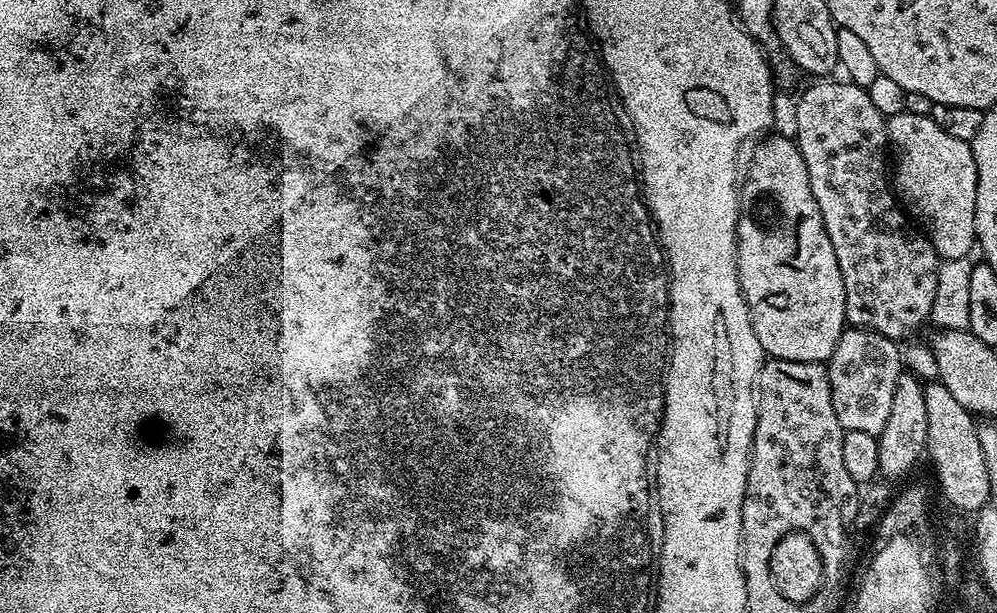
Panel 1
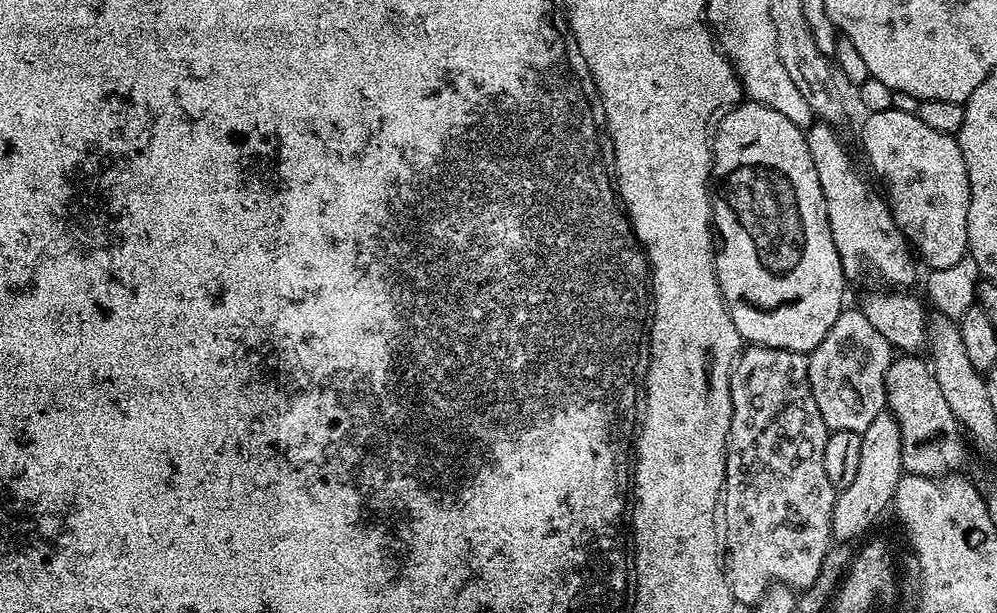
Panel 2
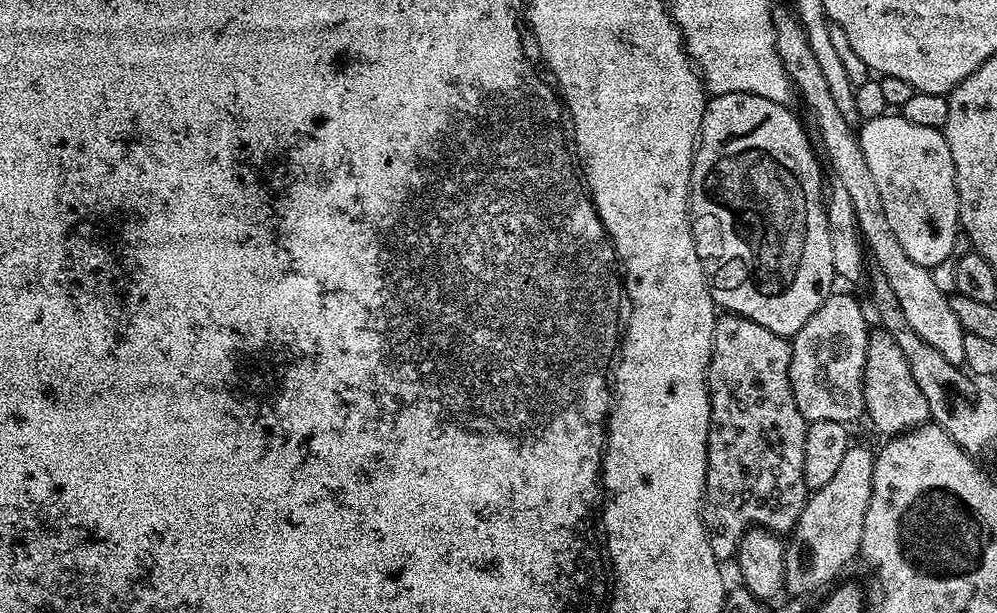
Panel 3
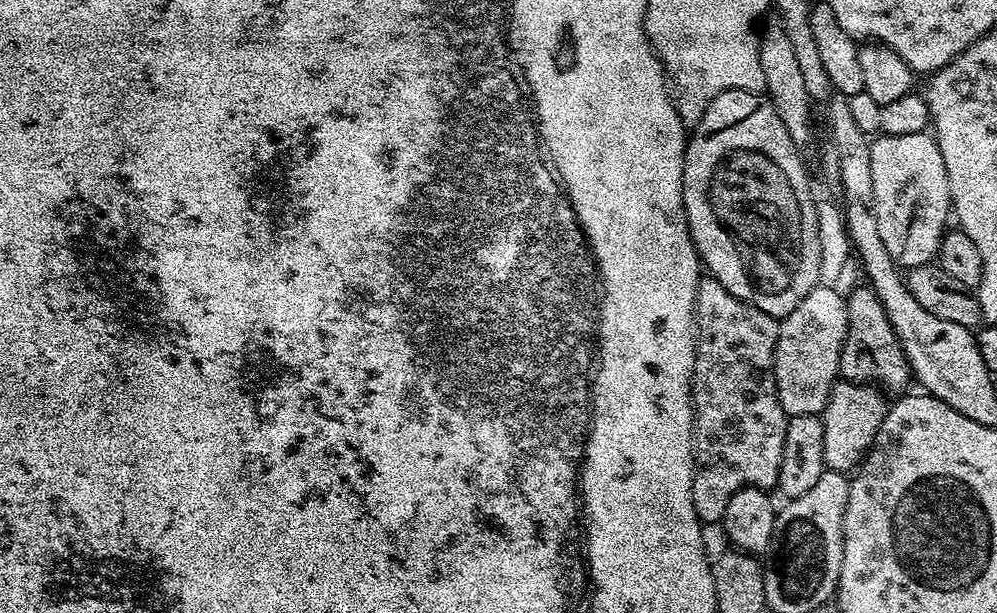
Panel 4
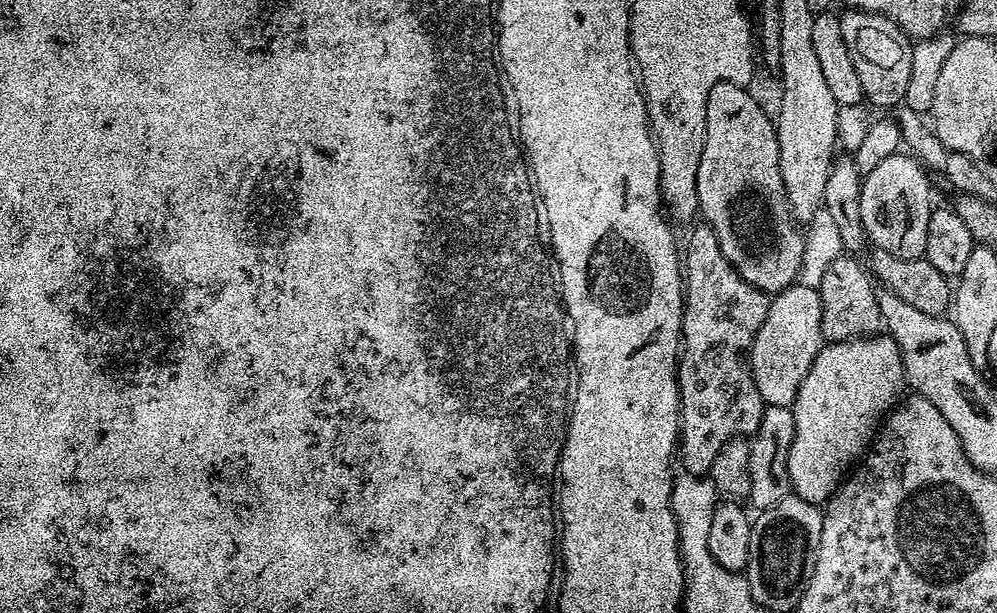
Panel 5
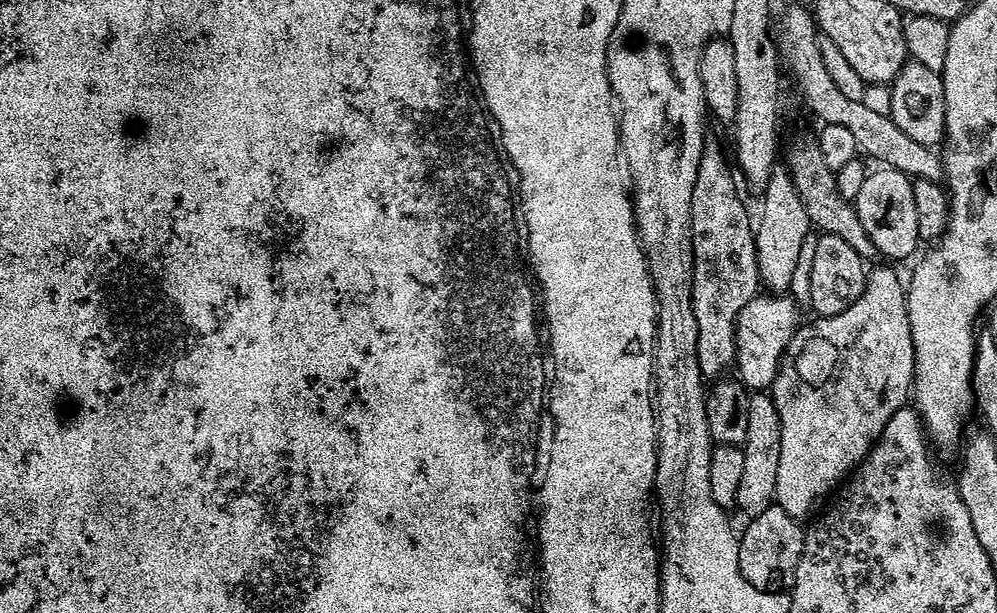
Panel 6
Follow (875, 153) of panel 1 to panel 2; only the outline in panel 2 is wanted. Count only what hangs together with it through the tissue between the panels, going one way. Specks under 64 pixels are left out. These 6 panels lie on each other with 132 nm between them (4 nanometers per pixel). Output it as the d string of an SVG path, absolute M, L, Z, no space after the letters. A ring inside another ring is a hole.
M814 122L806 129L808 149L818 170L818 182L826 198L826 214L844 275L852 281L863 272L873 272L888 283L885 285L912 286L908 284L915 282L918 265L914 249L902 230L898 230L885 197L864 181L863 174L856 169L847 146L836 132L839 131L833 125L823 122Z

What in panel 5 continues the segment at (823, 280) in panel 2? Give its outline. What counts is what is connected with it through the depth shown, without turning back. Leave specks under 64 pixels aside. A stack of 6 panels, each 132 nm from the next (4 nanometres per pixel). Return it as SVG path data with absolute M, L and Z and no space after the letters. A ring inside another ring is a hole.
M718 82L710 90L706 98L706 142L702 146L702 162L698 162L697 186L698 202L700 203L698 212L703 223L712 228L718 240L718 246L722 248L722 254L726 254L726 262L739 274L750 286L754 286L765 294L775 294L781 292L783 288L790 288L797 283L800 275L800 263L803 258L804 233L798 227L791 224L790 209L786 203L784 187L780 181L780 171L778 170L778 140L776 138L776 126L771 115L764 113L764 108L748 93L747 87L731 84L730 82Z

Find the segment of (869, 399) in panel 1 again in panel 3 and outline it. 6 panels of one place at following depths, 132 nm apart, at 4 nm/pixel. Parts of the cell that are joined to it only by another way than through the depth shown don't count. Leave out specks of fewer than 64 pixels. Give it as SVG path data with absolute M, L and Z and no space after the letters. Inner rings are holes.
M839 292L828 296L810 322L791 337L790 386L805 420L838 422L848 426L851 420L865 415L864 367L870 323L859 302Z

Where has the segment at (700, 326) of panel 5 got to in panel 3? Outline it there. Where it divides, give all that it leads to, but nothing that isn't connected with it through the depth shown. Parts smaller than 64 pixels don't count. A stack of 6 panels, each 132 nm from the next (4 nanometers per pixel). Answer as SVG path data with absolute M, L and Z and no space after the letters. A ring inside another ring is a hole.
M731 314L717 315L714 338L712 339L712 357L708 363L710 430L708 431L708 469L706 470L706 486L704 487L704 526L708 530L708 541L714 550L716 559L721 562L731 561L735 557L744 533L753 526L768 529L775 534L791 533L792 527L798 522L798 518L808 501L810 489L804 477L804 463L806 462L806 434L809 421L805 420L798 410L798 402L794 400L790 386L791 357L791 343L785 337L774 334L774 330L766 330L766 326L758 326L758 322L750 322L750 318Z

